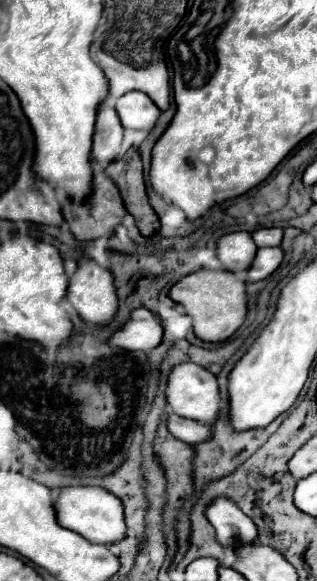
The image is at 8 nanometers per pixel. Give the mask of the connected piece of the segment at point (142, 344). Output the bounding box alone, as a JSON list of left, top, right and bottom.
[110,309,164,351]

